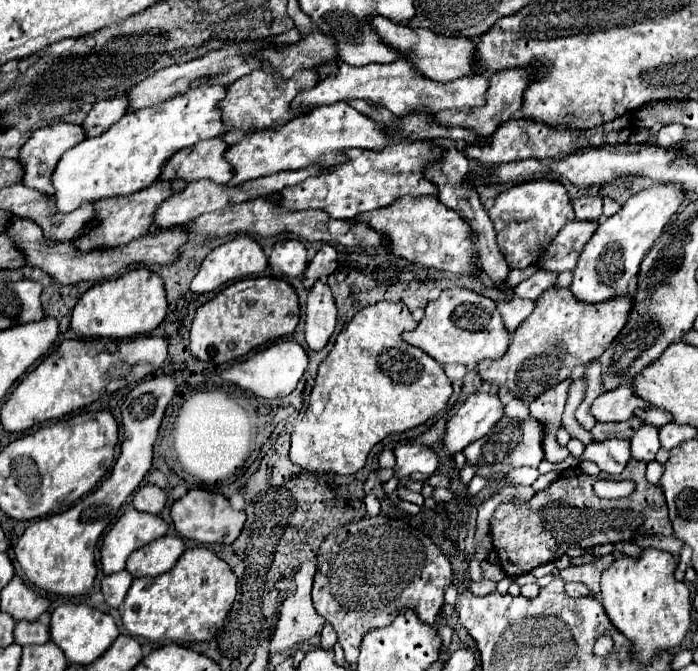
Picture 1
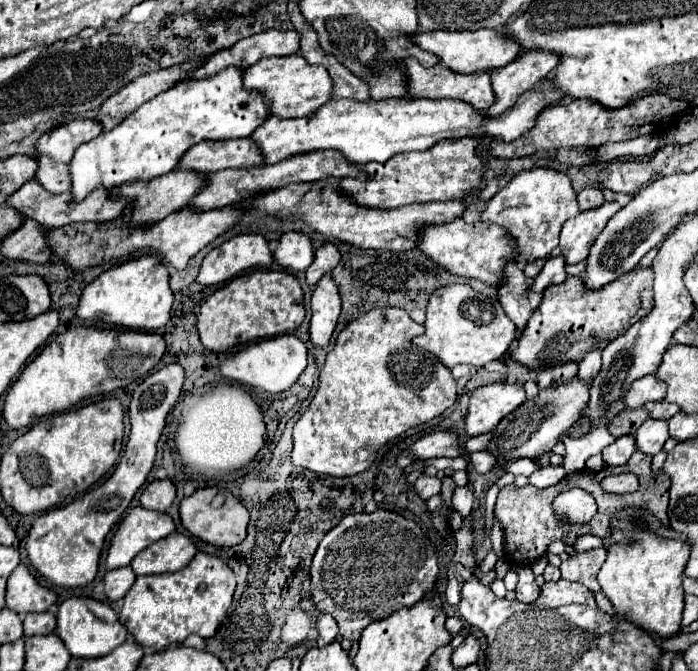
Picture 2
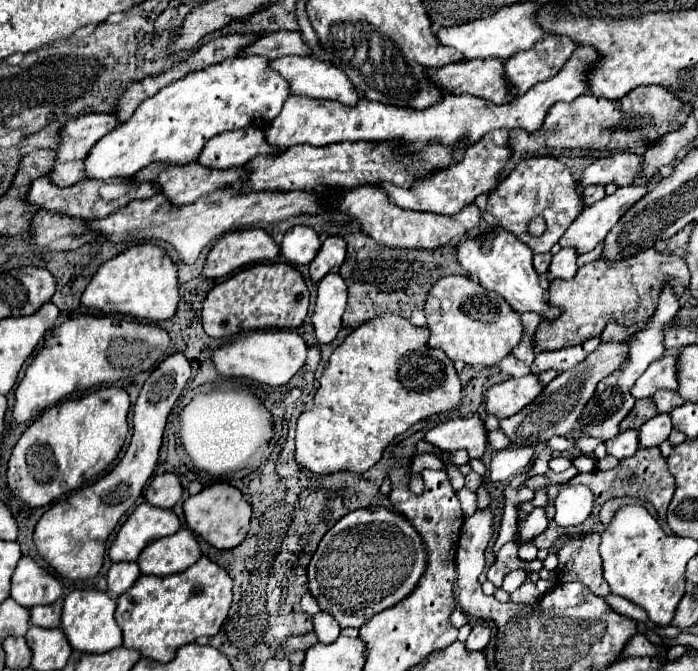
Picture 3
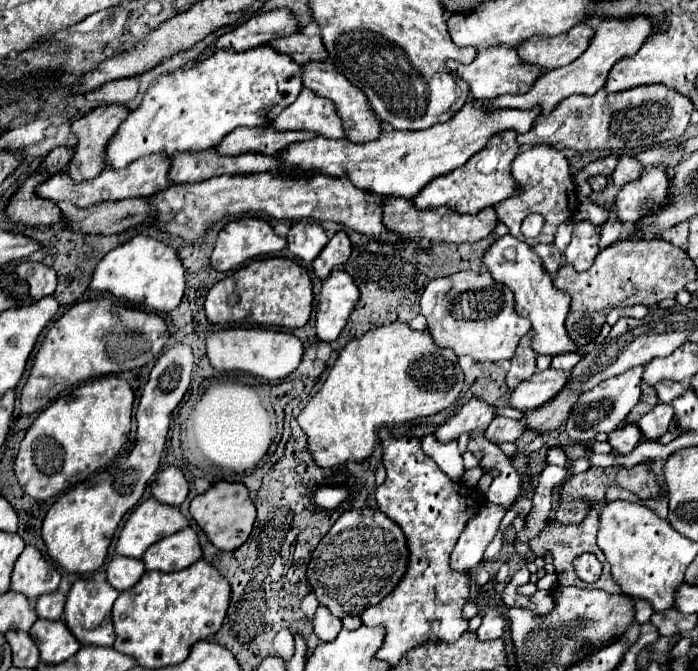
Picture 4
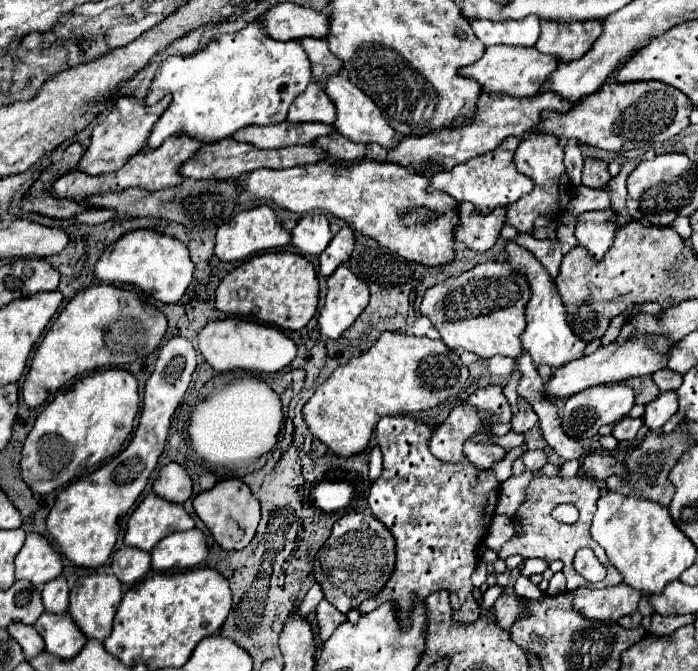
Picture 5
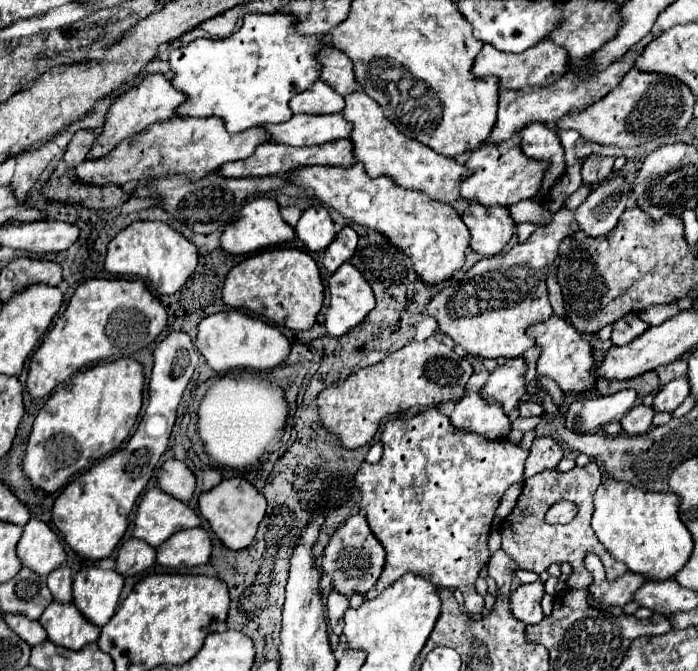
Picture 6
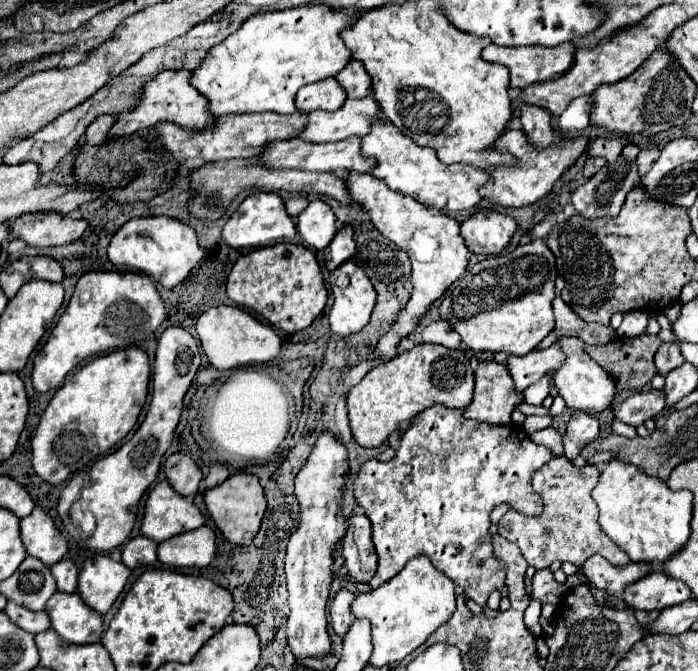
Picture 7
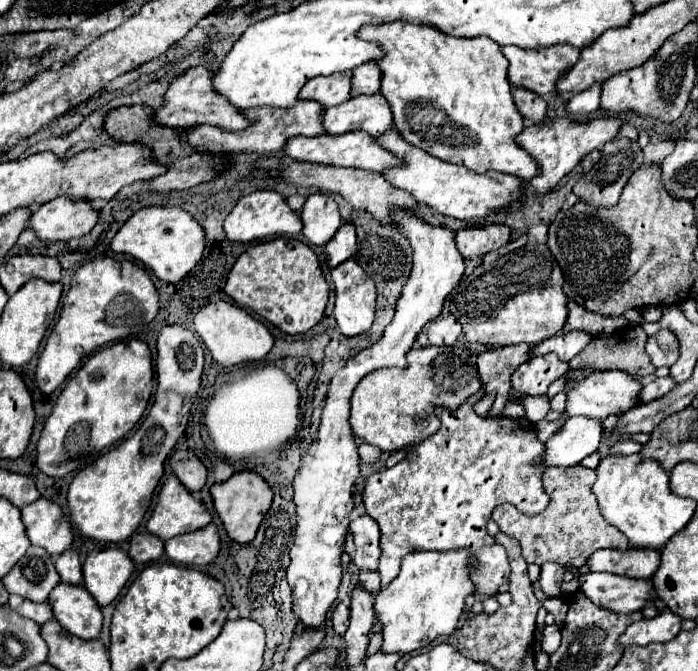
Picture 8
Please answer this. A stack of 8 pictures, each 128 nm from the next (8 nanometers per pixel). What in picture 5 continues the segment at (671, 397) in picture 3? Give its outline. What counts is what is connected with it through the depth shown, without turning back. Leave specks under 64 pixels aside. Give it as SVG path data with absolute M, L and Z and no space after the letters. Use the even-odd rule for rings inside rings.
M662 368L662 370L654 372L652 378L654 378L654 382L658 384L658 388L662 392L666 392L666 390L678 390L680 384L682 384L682 374L674 372L670 368Z

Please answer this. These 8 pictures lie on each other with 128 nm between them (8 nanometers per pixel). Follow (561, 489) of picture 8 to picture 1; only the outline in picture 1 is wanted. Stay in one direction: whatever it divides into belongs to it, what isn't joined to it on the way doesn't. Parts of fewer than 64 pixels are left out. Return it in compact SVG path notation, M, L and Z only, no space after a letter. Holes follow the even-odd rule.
M612 554L600 556L596 562L592 564L582 564L582 566L568 566L564 570L560 570L562 580L566 582L582 582L586 584L590 590L598 592L600 590L600 574L610 566L610 562L614 560Z

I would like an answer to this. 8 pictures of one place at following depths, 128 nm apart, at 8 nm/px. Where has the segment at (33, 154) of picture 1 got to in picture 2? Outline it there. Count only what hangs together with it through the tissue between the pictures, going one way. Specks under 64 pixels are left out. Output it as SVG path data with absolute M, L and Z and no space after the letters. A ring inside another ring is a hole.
M82 118L82 120L72 120L72 122L66 122L46 134L42 134L42 138L38 140L38 174L36 174L36 180L48 190L48 192L68 192L70 190L70 170L68 170L68 164L74 156L74 150L84 144L84 142L90 142L92 138L96 138L98 134L102 134L102 124L98 120L88 120L88 118Z

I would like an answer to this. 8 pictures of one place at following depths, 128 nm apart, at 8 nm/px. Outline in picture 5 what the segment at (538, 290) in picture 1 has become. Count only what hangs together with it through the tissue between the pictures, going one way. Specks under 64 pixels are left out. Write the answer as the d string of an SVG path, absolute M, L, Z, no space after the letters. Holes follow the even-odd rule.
M612 208L584 212L576 222L576 238L582 248L586 248L596 260L602 260L610 244L614 242L618 214Z

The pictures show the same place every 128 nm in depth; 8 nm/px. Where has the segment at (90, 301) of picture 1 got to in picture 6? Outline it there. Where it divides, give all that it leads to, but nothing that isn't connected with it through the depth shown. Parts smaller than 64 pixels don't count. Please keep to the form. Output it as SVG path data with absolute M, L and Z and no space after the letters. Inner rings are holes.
M132 222L118 232L110 244L104 268L116 276L138 276L150 280L158 294L178 292L198 264L198 248L166 222Z

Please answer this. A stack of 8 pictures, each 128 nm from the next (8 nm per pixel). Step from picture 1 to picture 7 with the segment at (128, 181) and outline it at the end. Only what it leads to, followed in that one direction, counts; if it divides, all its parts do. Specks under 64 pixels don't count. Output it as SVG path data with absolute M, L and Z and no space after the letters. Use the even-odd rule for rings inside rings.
M326 2L254 14L240 30L208 52L206 60L192 72L190 84L210 100L214 116L246 112L294 114L294 96L302 84L336 76L346 62L354 60L340 32L358 18L360 12L344 14L326 6Z

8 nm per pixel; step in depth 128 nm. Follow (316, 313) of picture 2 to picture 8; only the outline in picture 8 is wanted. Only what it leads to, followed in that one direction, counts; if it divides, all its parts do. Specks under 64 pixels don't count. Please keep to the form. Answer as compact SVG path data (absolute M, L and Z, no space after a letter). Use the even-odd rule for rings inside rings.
M346 260L332 270L336 286L334 316L344 336L358 336L374 322L376 286L354 260Z

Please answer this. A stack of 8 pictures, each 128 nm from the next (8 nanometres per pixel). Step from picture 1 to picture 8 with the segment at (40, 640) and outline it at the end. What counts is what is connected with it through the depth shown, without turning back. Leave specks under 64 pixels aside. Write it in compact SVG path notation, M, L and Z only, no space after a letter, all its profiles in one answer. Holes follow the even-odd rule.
M68 548L66 552L60 554L56 560L56 570L66 584L82 584L82 566L80 566L80 556L74 548Z

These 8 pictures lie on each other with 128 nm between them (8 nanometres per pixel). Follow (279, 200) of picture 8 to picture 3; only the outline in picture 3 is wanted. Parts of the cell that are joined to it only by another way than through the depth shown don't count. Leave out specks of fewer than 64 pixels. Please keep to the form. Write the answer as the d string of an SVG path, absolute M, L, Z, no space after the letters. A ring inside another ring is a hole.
M246 228L226 232L210 250L204 266L206 278L224 278L240 268L258 262L272 262L280 254L280 246L262 228Z

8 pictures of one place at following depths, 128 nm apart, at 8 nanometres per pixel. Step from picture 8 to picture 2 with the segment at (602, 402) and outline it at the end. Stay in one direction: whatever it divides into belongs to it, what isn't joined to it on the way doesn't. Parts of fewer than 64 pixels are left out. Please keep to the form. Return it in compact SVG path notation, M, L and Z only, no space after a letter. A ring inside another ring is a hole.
M462 218L442 226L420 228L418 248L436 264L444 266L450 274L476 278L490 288L498 288L502 284L502 272L506 262L516 260L516 254L518 254L514 248L512 236L502 226L486 224L486 222L466 224Z

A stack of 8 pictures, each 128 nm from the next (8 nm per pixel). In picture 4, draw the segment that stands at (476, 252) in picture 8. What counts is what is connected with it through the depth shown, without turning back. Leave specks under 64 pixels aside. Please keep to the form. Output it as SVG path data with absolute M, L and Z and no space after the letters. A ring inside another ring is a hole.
M388 196L384 204L384 226L404 238L428 238L428 240L442 240L442 242L478 242L494 232L498 224L498 214L494 208L484 208L478 214L458 214L452 208L438 208L438 210L420 210L414 208L410 198L394 198Z

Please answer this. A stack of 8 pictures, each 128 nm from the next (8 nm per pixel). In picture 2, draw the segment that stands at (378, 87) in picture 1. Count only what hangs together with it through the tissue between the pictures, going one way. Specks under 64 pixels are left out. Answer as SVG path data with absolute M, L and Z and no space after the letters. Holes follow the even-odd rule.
M416 58L406 60L408 68L408 98L458 98L464 102L470 102L478 110L488 110L494 104L494 92L490 82L490 72L476 72L476 74L456 74L450 72L444 64L438 64L434 68L424 68Z

